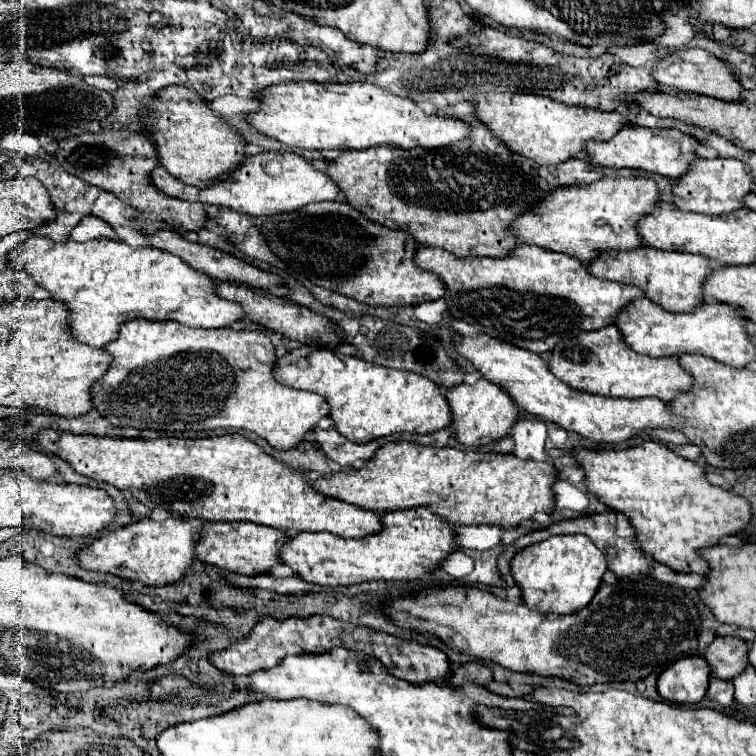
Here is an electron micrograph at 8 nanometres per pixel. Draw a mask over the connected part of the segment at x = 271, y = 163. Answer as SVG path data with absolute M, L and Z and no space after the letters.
M267 151L267 153L259 153L259 155L247 155L241 161L241 165L227 179L221 179L219 183L213 183L205 189L185 185L183 181L167 175L167 171L163 171L163 167L155 167L149 173L149 177L151 177L151 183L155 183L155 187L169 197L211 203L211 205L227 207L227 209L247 213L253 217L295 211L295 209L305 207L307 203L315 203L315 201L341 199L341 191L335 187L335 183L331 183L331 179L327 179L327 175L323 171L313 169L303 157L297 157L293 153Z

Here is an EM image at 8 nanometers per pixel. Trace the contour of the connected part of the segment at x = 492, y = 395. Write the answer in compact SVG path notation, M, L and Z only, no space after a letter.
M479 379L475 385L455 385L447 389L445 399L451 409L451 427L455 433L455 439L463 445L489 445L493 441L499 441L509 433L509 429L517 421L517 407L511 403L511 397L503 393L501 387L495 387L493 383L487 383L485 379Z

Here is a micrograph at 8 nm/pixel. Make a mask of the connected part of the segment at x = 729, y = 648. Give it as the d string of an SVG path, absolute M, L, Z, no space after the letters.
M715 637L705 649L705 659L711 665L713 677L731 681L747 667L749 643L739 637Z

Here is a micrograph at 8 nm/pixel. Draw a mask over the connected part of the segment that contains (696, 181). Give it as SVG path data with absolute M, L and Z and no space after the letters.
M695 159L683 177L673 183L673 205L683 211L725 215L743 207L743 197L751 193L751 175L737 159Z

